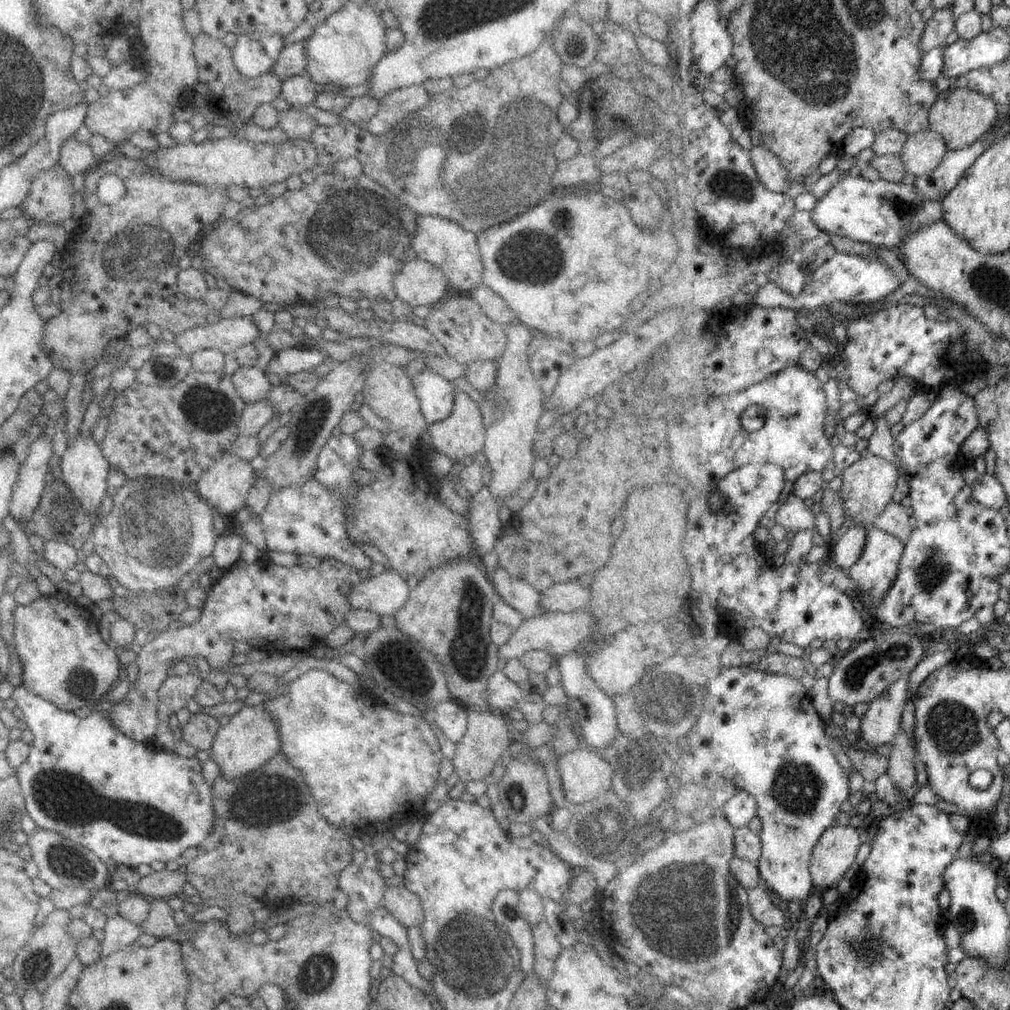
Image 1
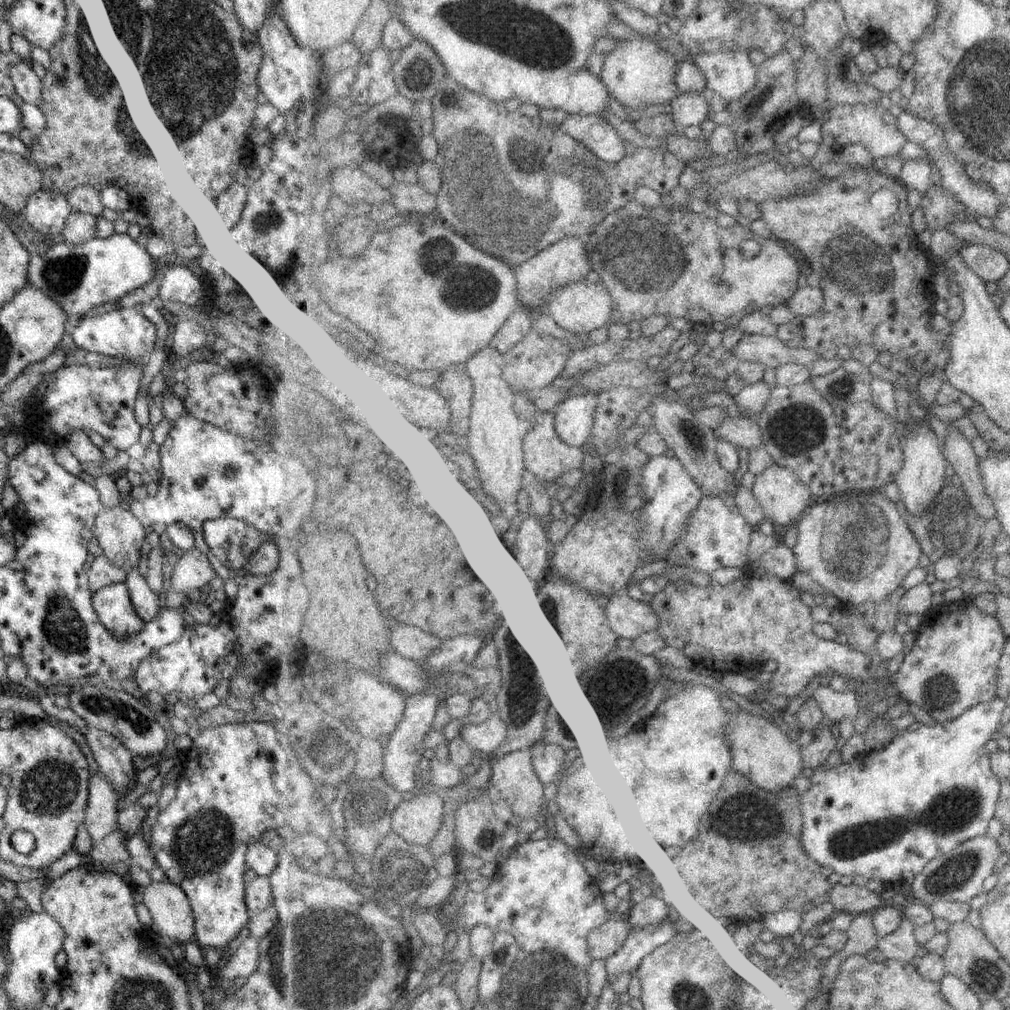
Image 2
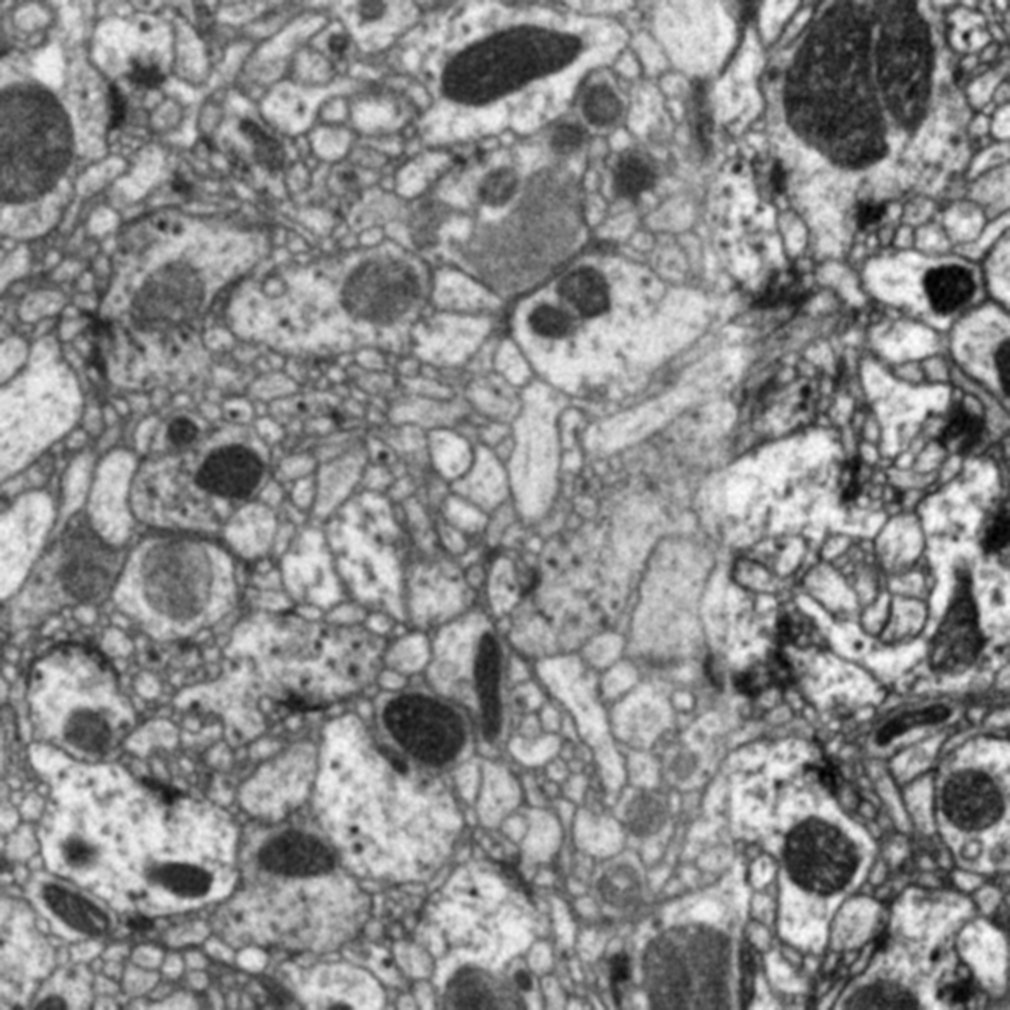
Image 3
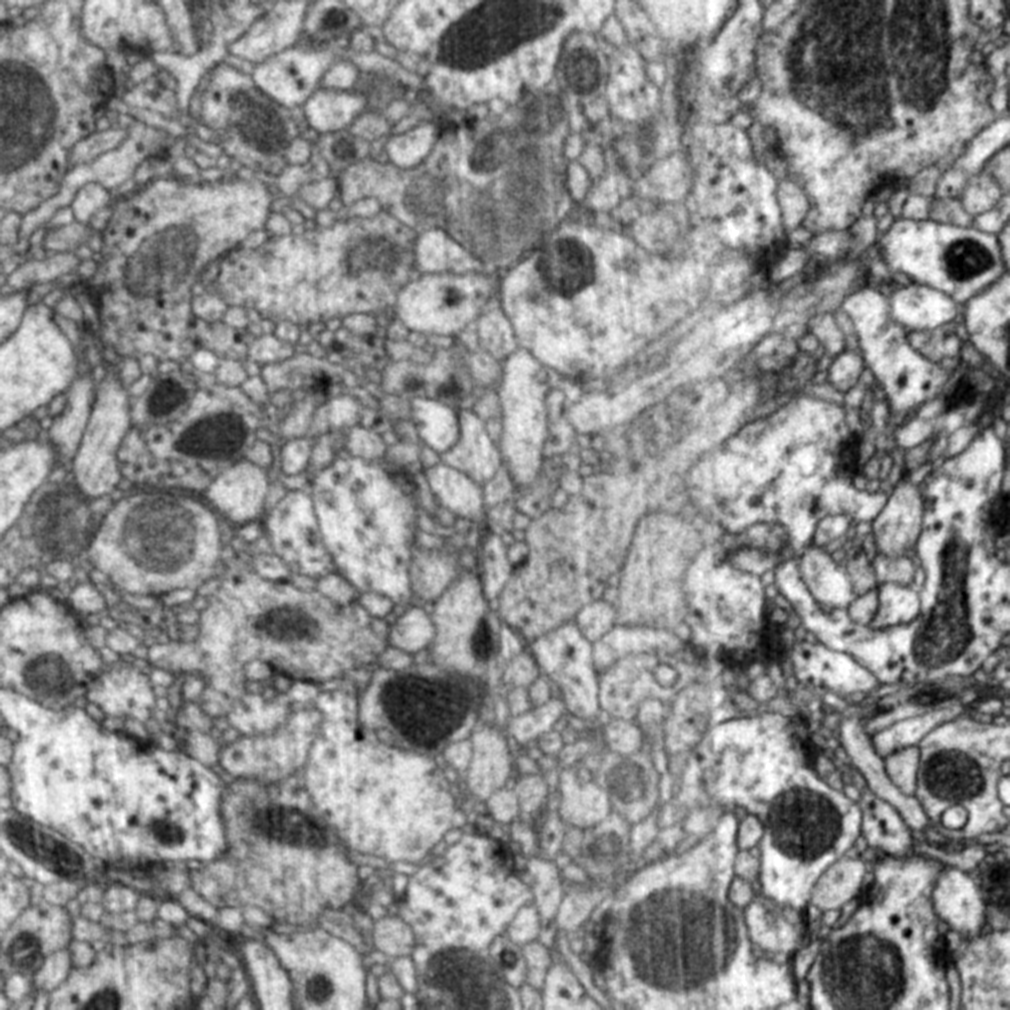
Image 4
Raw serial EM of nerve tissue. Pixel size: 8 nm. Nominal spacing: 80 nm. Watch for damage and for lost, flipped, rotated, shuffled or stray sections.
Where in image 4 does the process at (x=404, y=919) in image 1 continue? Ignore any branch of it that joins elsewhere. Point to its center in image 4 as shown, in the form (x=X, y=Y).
(x=390, y=935)

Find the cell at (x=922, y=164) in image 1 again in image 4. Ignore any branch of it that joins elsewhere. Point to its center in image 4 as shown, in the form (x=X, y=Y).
(x=983, y=191)

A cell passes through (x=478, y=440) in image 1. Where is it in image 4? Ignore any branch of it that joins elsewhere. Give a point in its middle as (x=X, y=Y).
(x=476, y=456)

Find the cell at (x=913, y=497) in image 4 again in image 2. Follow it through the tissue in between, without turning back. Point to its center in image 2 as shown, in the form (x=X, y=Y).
(x=120, y=538)

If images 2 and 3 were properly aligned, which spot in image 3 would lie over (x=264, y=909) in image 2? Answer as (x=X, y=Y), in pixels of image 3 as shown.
(x=757, y=927)

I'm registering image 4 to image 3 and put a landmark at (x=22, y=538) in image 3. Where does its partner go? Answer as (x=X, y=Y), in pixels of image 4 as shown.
(x=3, y=495)

